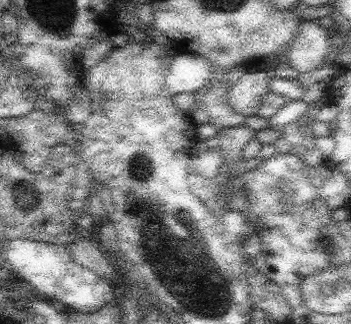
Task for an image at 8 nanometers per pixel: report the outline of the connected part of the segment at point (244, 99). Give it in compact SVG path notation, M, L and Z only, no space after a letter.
M283 61L283 65L274 71L248 72L238 79L230 90L228 103L236 113L244 114L247 118L258 114L262 100L270 92L270 82L277 76L294 76Z

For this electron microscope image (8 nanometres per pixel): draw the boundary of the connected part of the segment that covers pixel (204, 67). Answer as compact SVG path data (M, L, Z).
M180 54L170 66L164 86L170 94L188 95L189 92L204 90L208 74L210 62L206 62L201 54Z

